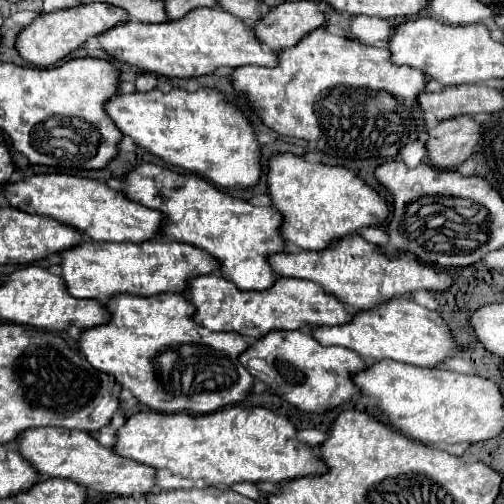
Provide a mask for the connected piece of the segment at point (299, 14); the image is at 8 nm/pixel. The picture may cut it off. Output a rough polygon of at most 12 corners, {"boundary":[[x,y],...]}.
{"boundary":[[315,1],[281,3],[253,29],[267,51],[325,25]]}

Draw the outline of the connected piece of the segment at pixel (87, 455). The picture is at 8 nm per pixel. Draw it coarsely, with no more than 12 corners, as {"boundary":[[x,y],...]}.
{"boundary":[[29,429],[17,449],[43,475],[141,495],[155,469],[85,431]]}

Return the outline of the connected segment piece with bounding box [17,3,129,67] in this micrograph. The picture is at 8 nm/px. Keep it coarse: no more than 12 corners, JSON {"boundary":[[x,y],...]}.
{"boundary":[[89,3],[45,13],[21,31],[27,63],[51,67],[87,39],[129,21]]}

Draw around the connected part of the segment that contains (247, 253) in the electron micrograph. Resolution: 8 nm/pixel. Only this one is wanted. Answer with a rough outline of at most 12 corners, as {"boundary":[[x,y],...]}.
{"boundary":[[145,163],[123,193],[243,291],[279,277],[283,215]]}

